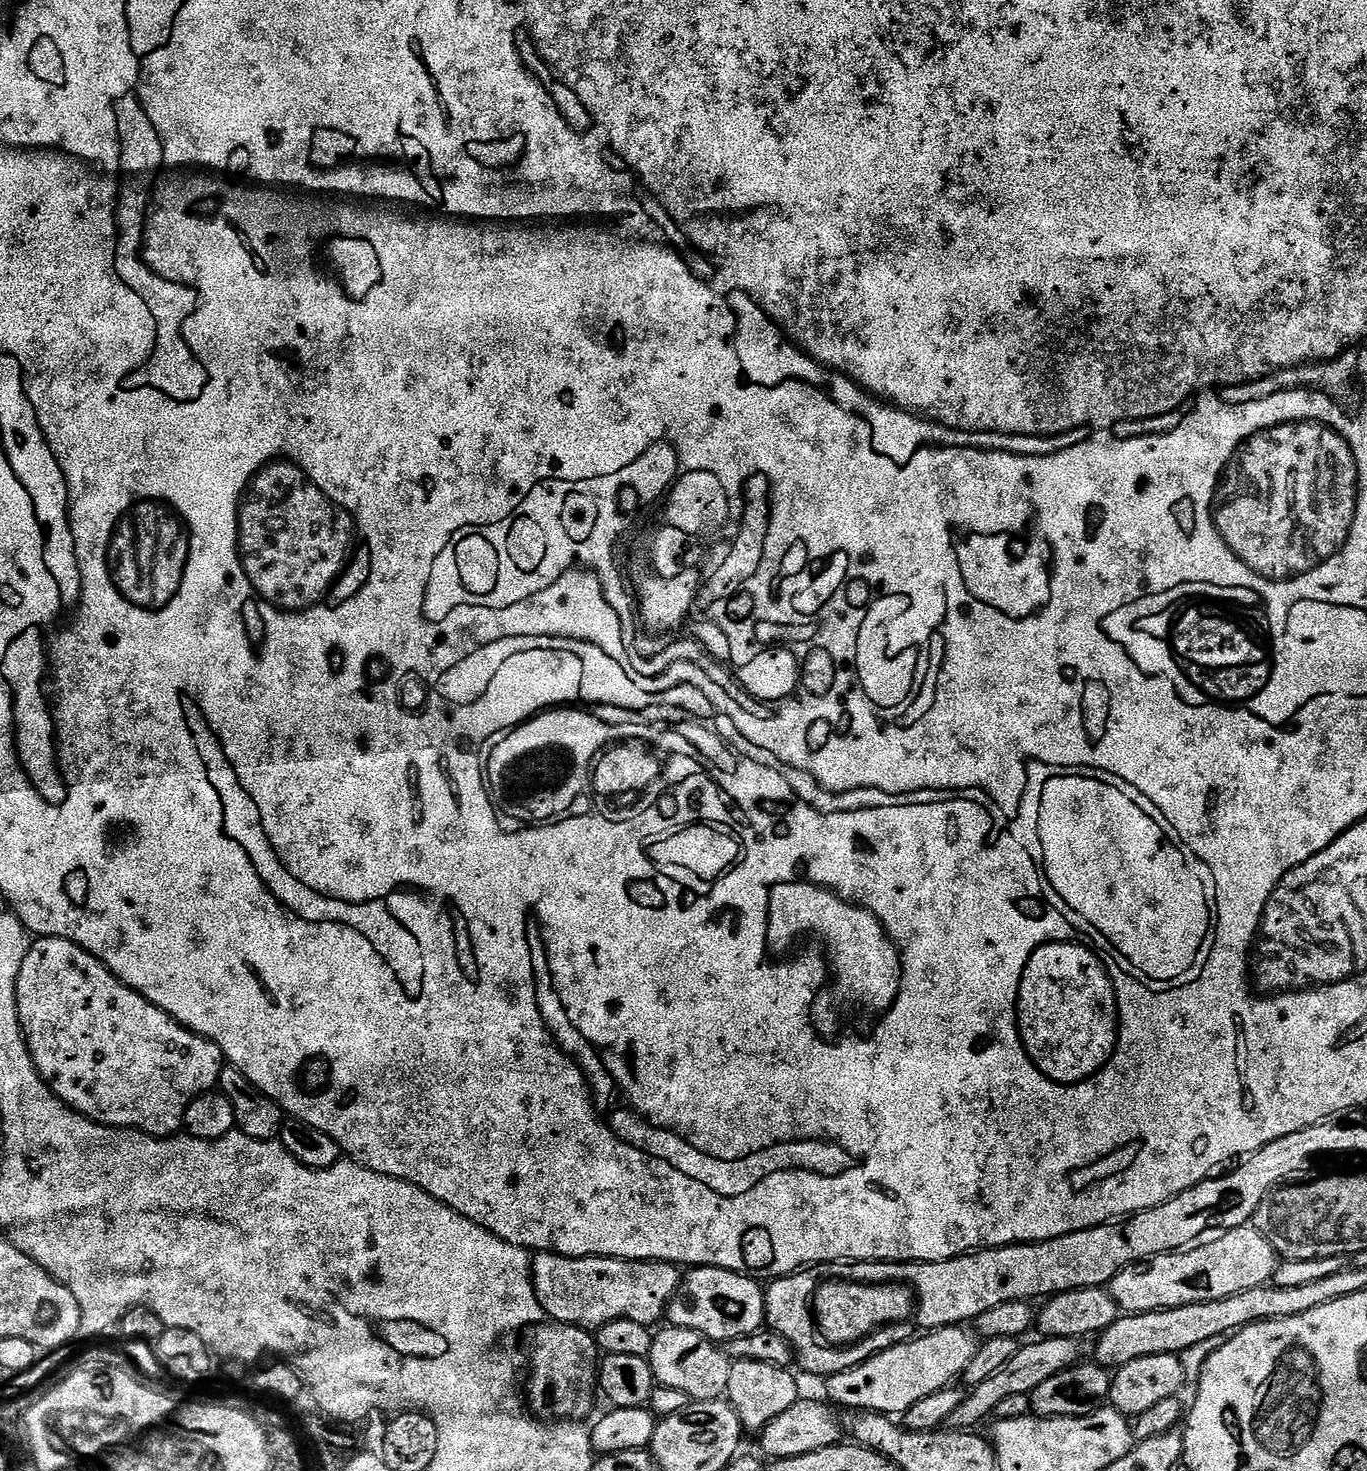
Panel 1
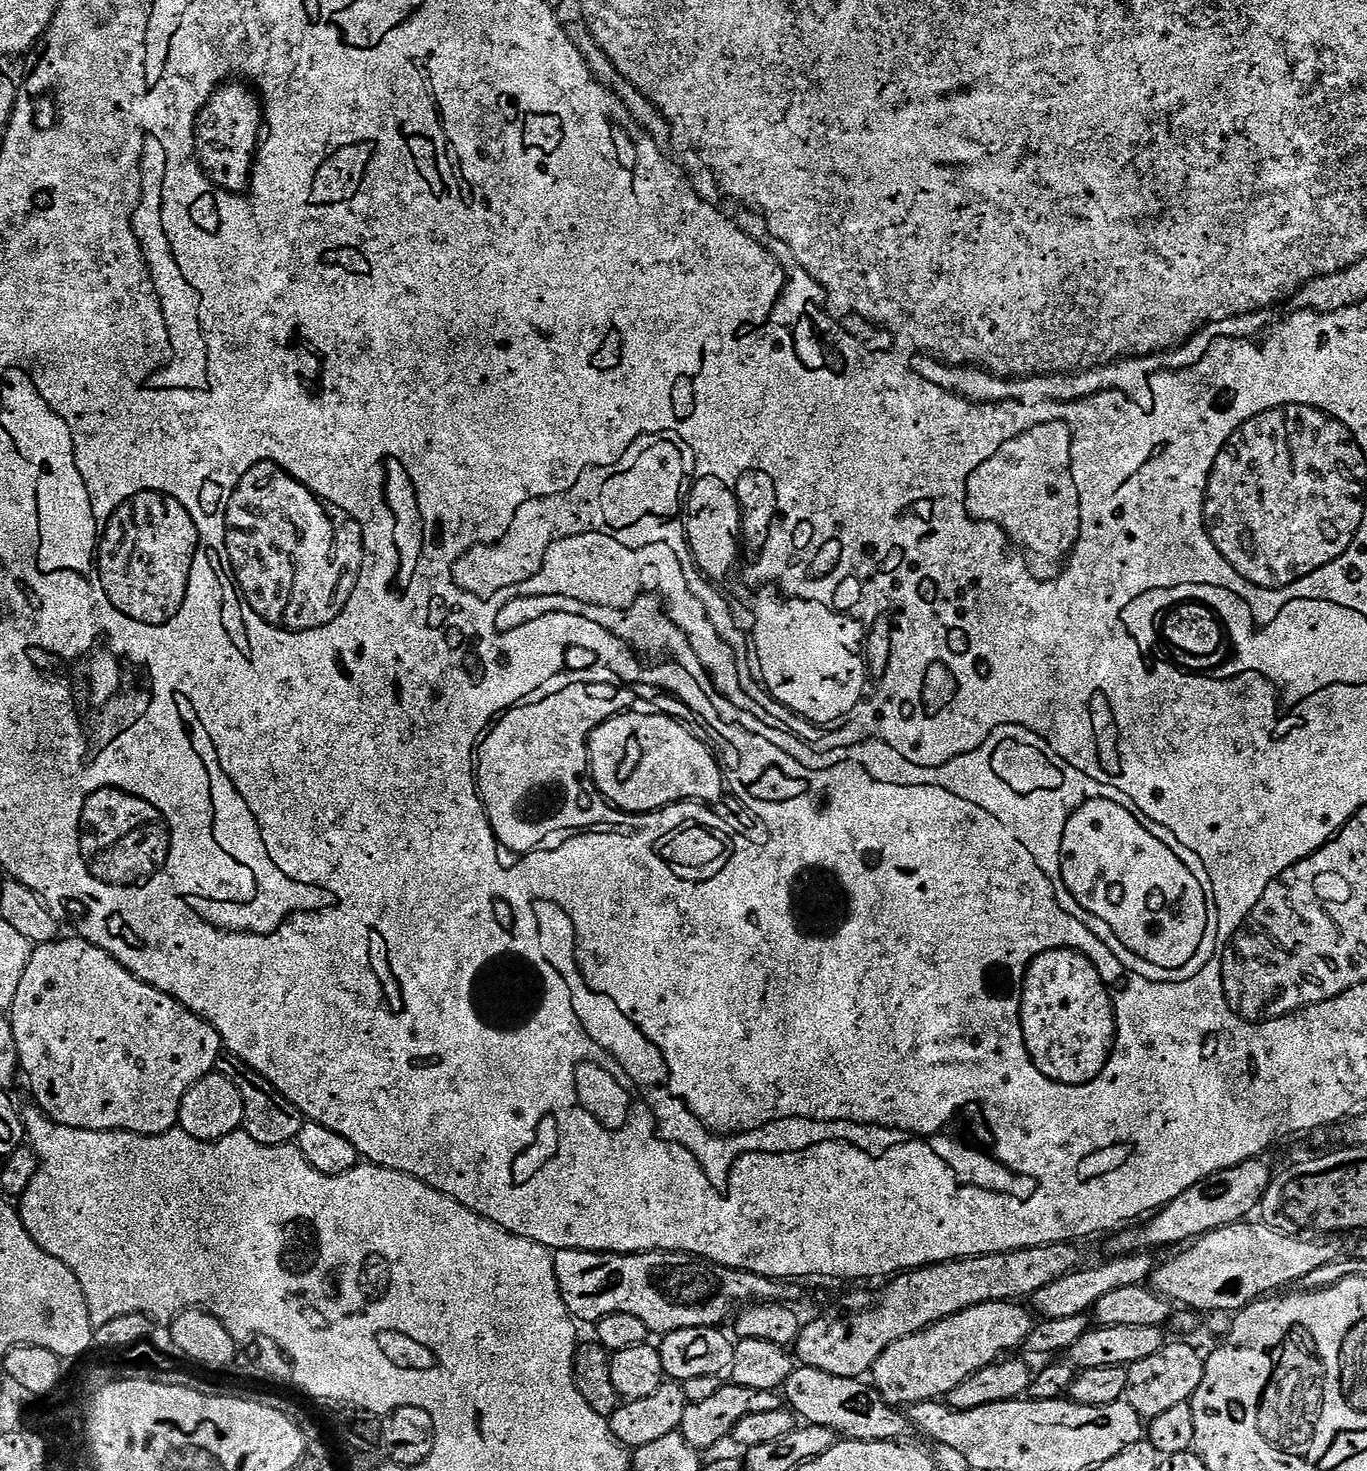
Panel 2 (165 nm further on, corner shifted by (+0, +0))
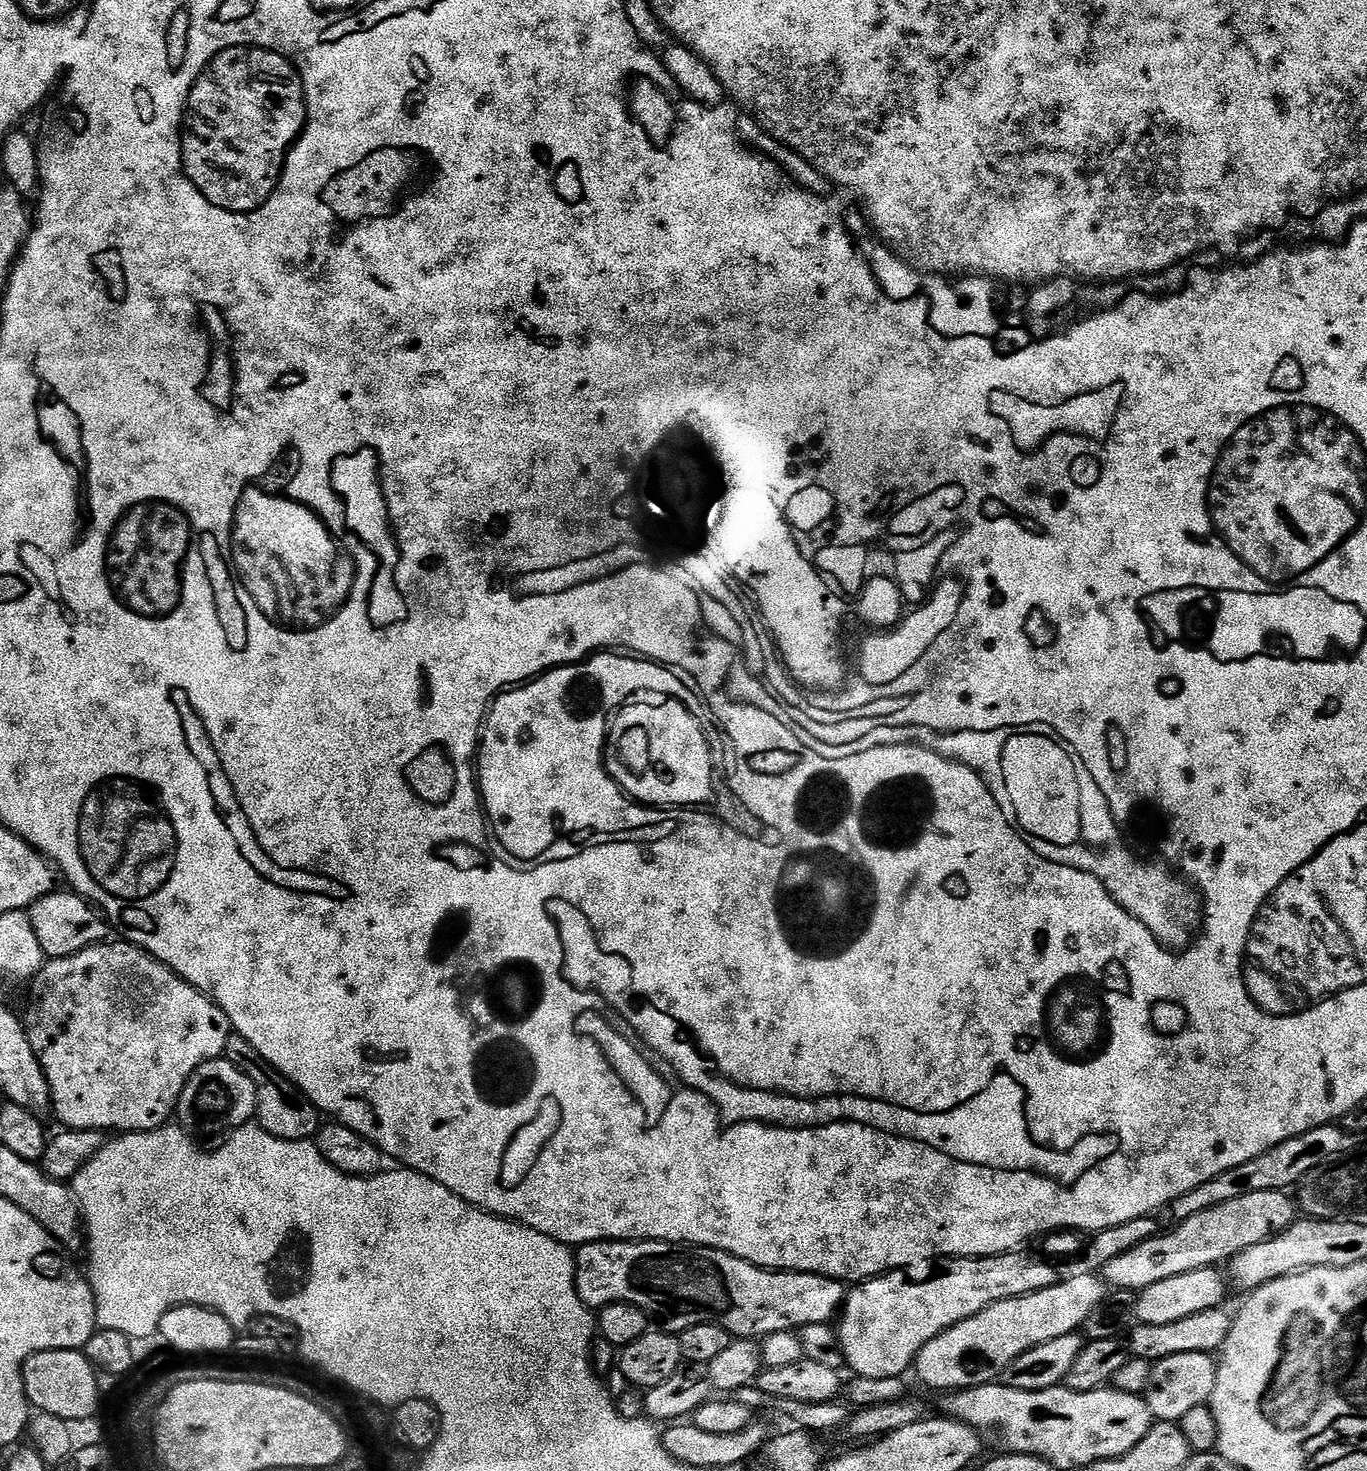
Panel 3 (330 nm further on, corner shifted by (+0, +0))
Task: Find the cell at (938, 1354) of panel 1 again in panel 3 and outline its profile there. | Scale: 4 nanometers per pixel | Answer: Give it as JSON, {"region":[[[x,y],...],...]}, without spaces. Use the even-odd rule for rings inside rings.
{"region":[[[1095,1275],[1061,1280],[1046,1290],[1003,1300],[926,1342],[916,1355],[914,1373],[926,1387],[941,1388],[944,1394],[999,1381],[1006,1366],[1010,1366],[1014,1358],[1026,1354],[1026,1350],[1083,1329],[1090,1318],[1090,1310],[1105,1299],[1106,1285]]]}

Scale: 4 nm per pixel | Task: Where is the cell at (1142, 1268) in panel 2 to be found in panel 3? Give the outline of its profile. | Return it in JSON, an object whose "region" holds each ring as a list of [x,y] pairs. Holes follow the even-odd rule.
{"region":[[[1258,1190],[1258,1194],[1242,1194],[1242,1198],[1222,1202],[1222,1206],[1210,1206],[1193,1216],[1185,1215],[1183,1219],[1184,1221],[1177,1228],[1172,1228],[1169,1232],[1167,1229],[1163,1234],[1134,1246],[1134,1250],[1126,1250],[1126,1254],[1118,1254],[1118,1258],[1106,1262],[1102,1273],[1105,1285],[1112,1290],[1139,1294],[1142,1290],[1146,1290],[1146,1286],[1154,1286],[1154,1282],[1175,1278],[1178,1274],[1190,1274],[1190,1270],[1202,1270],[1223,1265],[1238,1254],[1242,1254],[1242,1250],[1250,1250],[1250,1246],[1258,1246],[1258,1242],[1266,1242],[1280,1232],[1284,1232],[1289,1226],[1296,1223],[1298,1209],[1295,1199],[1287,1191]]]}

